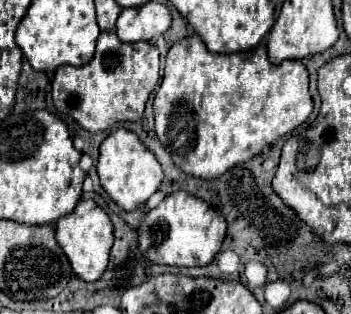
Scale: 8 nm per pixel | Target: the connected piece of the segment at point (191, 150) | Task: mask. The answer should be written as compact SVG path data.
M196 34L178 40L168 56L160 88L152 102L156 136L172 156L174 164L190 176L212 180L228 168L258 156L276 138L298 128L312 114L312 98L308 92L308 72L300 60L286 60L274 66L268 60L266 46L260 44L248 52L212 54Z

